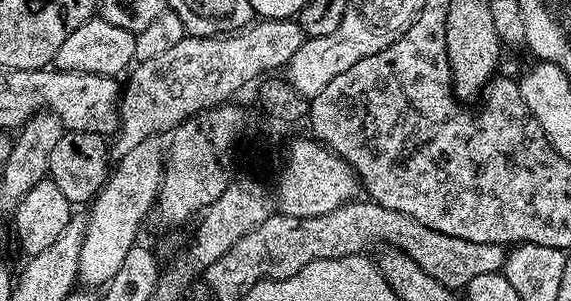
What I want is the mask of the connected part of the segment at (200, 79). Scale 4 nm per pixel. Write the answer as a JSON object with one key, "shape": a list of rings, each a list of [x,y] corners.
{"shape":[[[258,19],[228,36],[190,36],[186,35],[178,45],[171,46],[165,53],[156,58],[138,61],[128,73],[127,84],[123,86],[118,101],[118,127],[114,132],[109,147],[109,158],[112,163],[122,160],[132,147],[139,145],[147,137],[170,133],[184,121],[214,106],[232,101],[233,95],[249,83],[260,81],[266,74],[276,73],[288,65],[289,59],[303,46],[306,39],[296,19],[267,20]]]}

